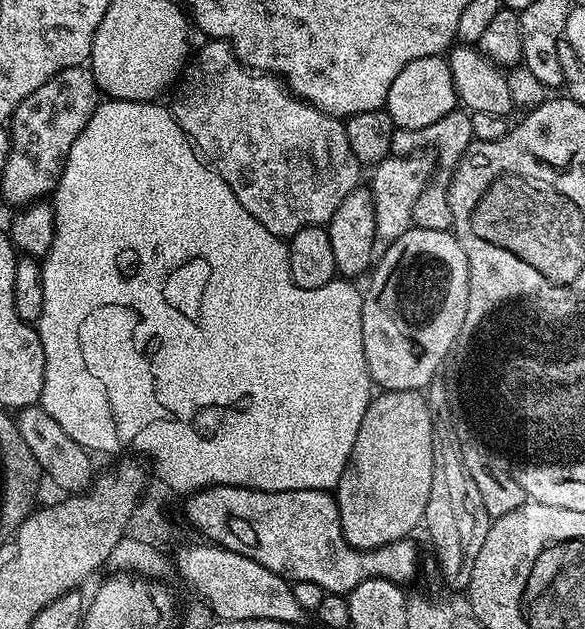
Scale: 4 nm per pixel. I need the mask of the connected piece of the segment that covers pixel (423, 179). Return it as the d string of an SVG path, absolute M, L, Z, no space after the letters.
M416 153L410 157L390 156L384 161L375 164L373 168L372 181L369 185L373 197L373 212L375 214L376 226L375 236L372 239L371 256L374 263L383 259L384 253L388 251L392 243L408 231L412 225L412 205L426 186L432 169L431 161Z

